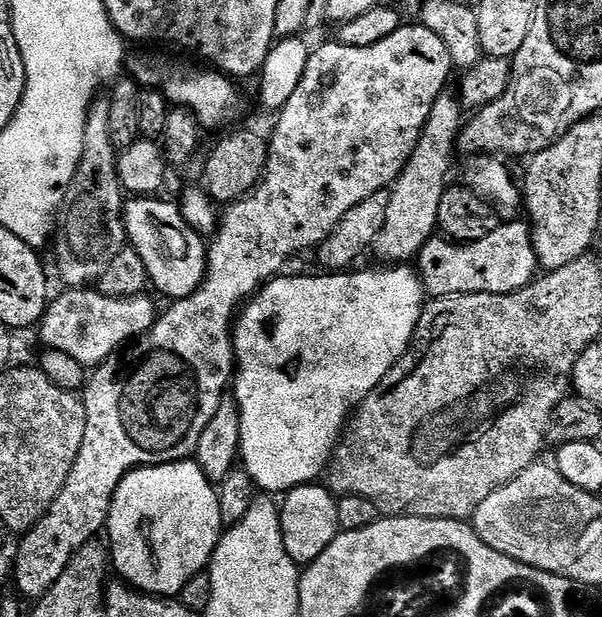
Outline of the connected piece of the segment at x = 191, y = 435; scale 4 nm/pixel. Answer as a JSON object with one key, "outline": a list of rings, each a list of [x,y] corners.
{"outline":[[[409,23],[402,24],[400,29],[395,31],[395,35],[387,35],[387,39],[379,39],[379,43],[371,43],[371,47],[347,47],[340,43],[333,45],[321,45],[312,50],[307,59],[307,67],[303,72],[303,77],[299,80],[299,87],[286,105],[276,114],[277,126],[273,129],[273,137],[269,141],[269,162],[265,164],[265,174],[258,181],[255,188],[250,193],[238,199],[238,201],[226,204],[219,217],[219,224],[216,233],[212,234],[207,245],[207,264],[205,267],[205,278],[201,281],[201,286],[194,291],[190,297],[183,297],[172,302],[169,310],[162,312],[154,321],[152,327],[146,331],[142,337],[136,338],[135,343],[128,346],[129,354],[124,357],[124,352],[118,351],[112,357],[108,357],[102,365],[96,366],[88,378],[83,390],[83,400],[85,402],[85,434],[79,455],[71,467],[71,475],[67,475],[67,483],[63,491],[51,503],[51,507],[39,519],[35,527],[31,527],[28,533],[20,538],[21,546],[17,549],[17,589],[16,592],[22,598],[33,597],[39,599],[63,575],[67,563],[77,554],[88,541],[94,540],[98,536],[97,532],[106,528],[111,503],[113,502],[113,492],[119,487],[119,483],[132,471],[132,469],[142,469],[145,465],[166,465],[172,461],[184,461],[192,458],[197,451],[199,435],[203,435],[203,427],[211,423],[211,415],[219,411],[219,403],[226,396],[225,388],[230,388],[231,378],[235,373],[235,358],[233,355],[233,329],[235,318],[239,310],[248,302],[257,290],[262,289],[268,281],[282,272],[281,269],[296,253],[301,253],[304,249],[316,250],[335,231],[339,219],[351,211],[351,207],[359,207],[363,199],[371,199],[371,195],[388,190],[396,181],[397,176],[403,171],[403,167],[411,159],[411,151],[415,151],[415,143],[419,143],[419,135],[427,123],[427,115],[431,115],[431,107],[435,107],[435,99],[446,92],[449,76],[455,73],[455,66],[451,59],[451,51],[447,51],[447,43],[439,39],[439,35],[428,31],[413,33]]]}

